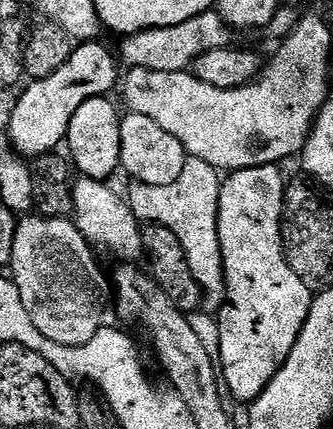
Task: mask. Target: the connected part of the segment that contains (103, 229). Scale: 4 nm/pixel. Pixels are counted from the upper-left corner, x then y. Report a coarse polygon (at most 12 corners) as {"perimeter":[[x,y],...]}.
{"perimeter":[[74,180],[73,222],[119,261],[144,258],[143,227],[106,182]]}

